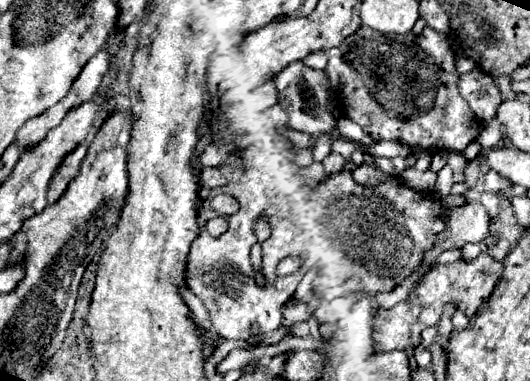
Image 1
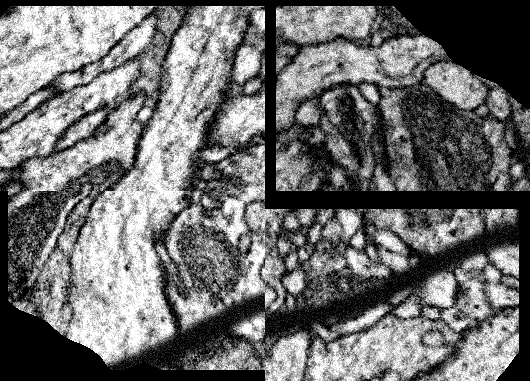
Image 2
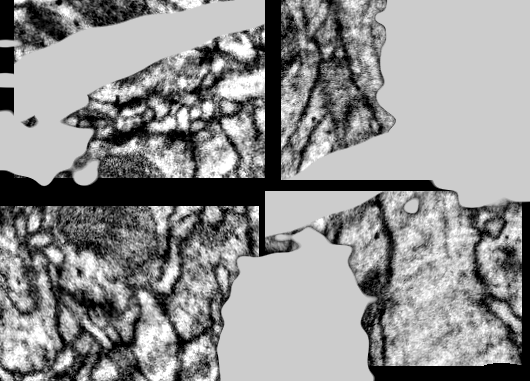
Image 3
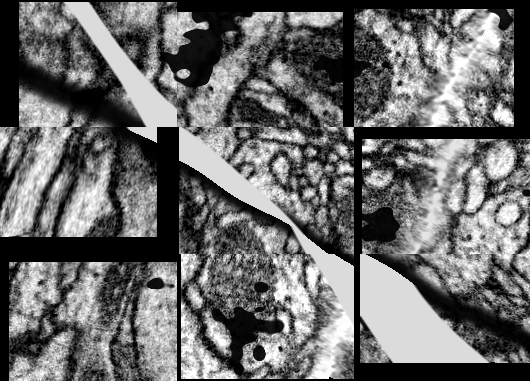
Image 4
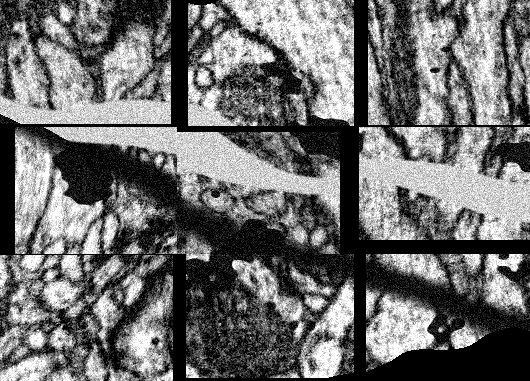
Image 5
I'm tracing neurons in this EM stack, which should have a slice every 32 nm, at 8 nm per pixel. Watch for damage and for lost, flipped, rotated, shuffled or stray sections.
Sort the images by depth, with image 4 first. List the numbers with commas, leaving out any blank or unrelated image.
4, 5, 2, 1, 3

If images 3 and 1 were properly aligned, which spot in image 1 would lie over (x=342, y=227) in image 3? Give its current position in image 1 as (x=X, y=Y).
(x=88, y=151)

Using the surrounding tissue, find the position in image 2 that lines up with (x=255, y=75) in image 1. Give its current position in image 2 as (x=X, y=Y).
(x=307, y=88)

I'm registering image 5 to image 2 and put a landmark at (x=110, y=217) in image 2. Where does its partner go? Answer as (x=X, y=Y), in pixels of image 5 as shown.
(x=346, y=51)

